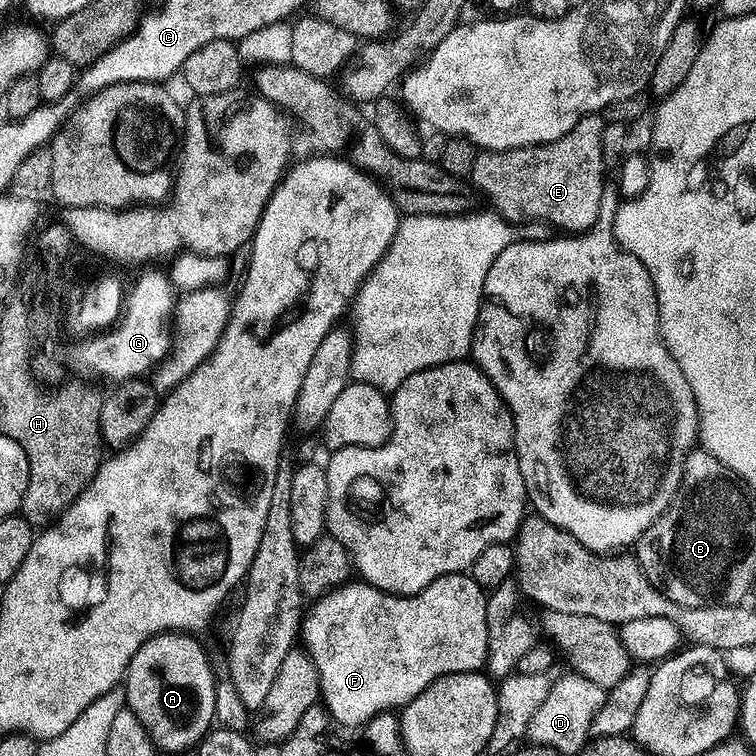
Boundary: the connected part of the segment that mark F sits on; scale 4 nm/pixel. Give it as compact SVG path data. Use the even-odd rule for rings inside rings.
M455 572L446 574L430 586L426 586L418 594L413 596L391 596L389 592L383 592L367 582L349 582L343 587L333 592L328 592L325 596L319 597L312 609L307 609L303 617L302 644L309 656L311 656L314 666L320 672L320 695L323 705L331 714L333 720L345 726L363 726L372 720L380 712L403 709L405 704L410 703L426 686L433 684L438 678L446 674L458 674L459 672L479 672L488 663L488 627L486 626L486 602L488 597L486 590L474 582L474 578L468 572Z

